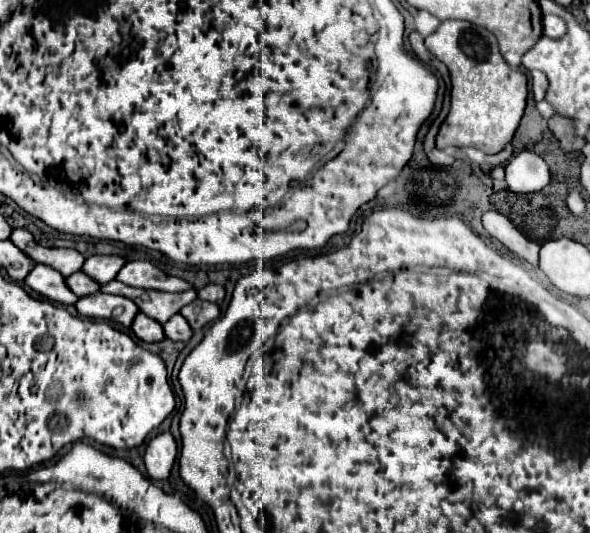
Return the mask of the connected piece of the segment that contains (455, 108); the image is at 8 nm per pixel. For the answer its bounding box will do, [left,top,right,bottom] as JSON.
[426,21,528,153]

